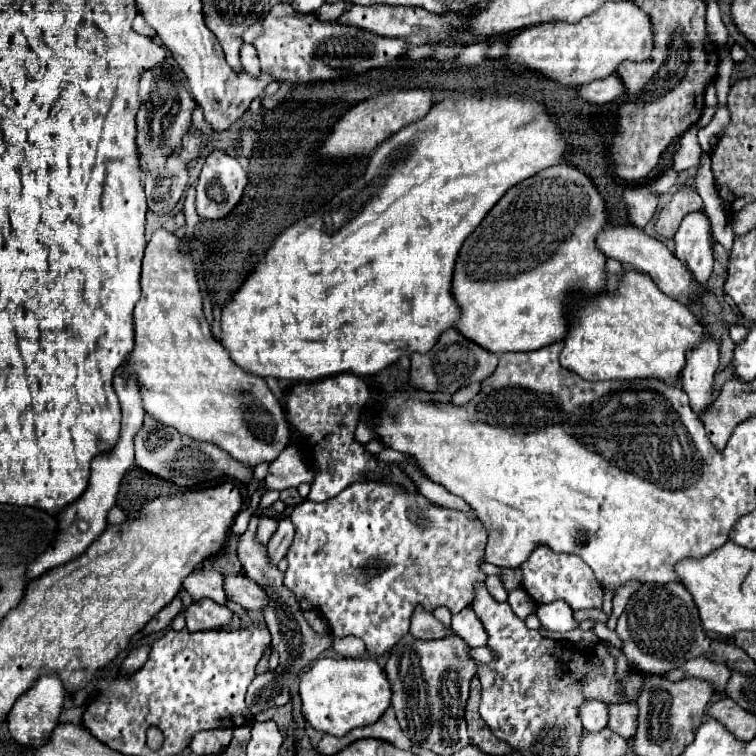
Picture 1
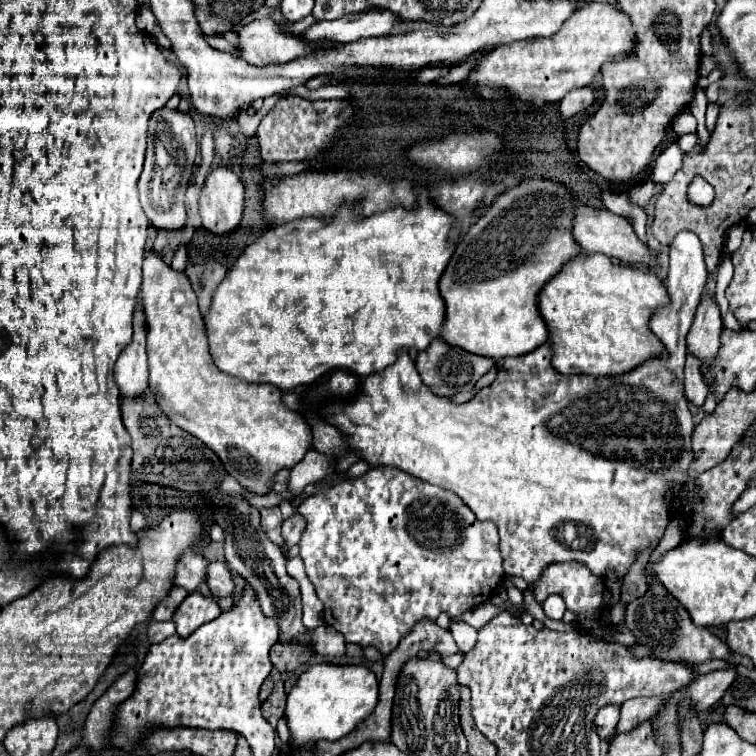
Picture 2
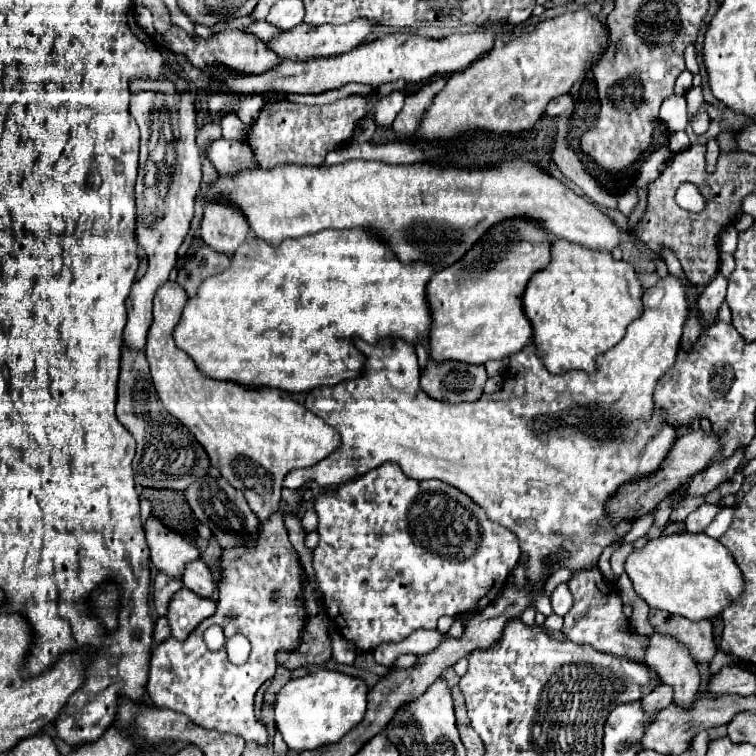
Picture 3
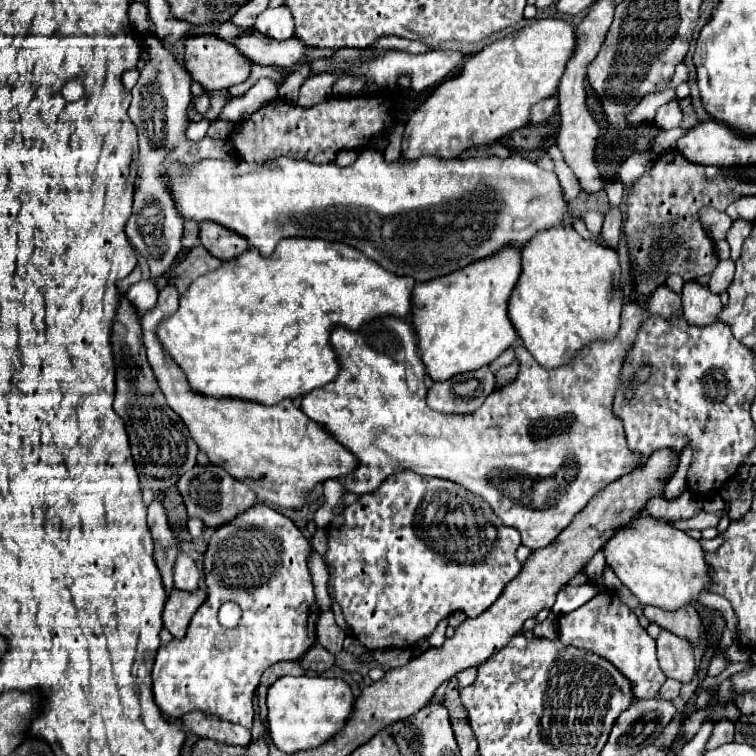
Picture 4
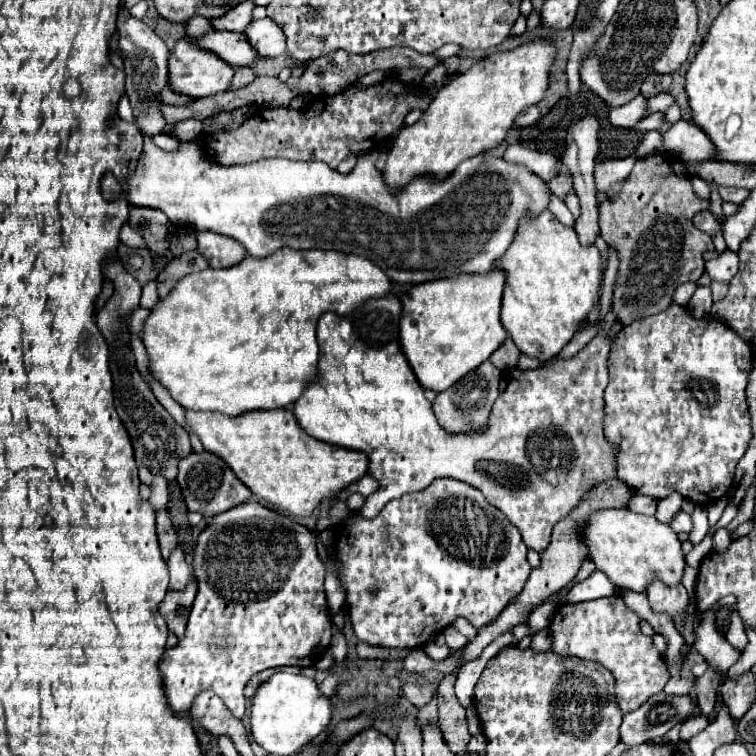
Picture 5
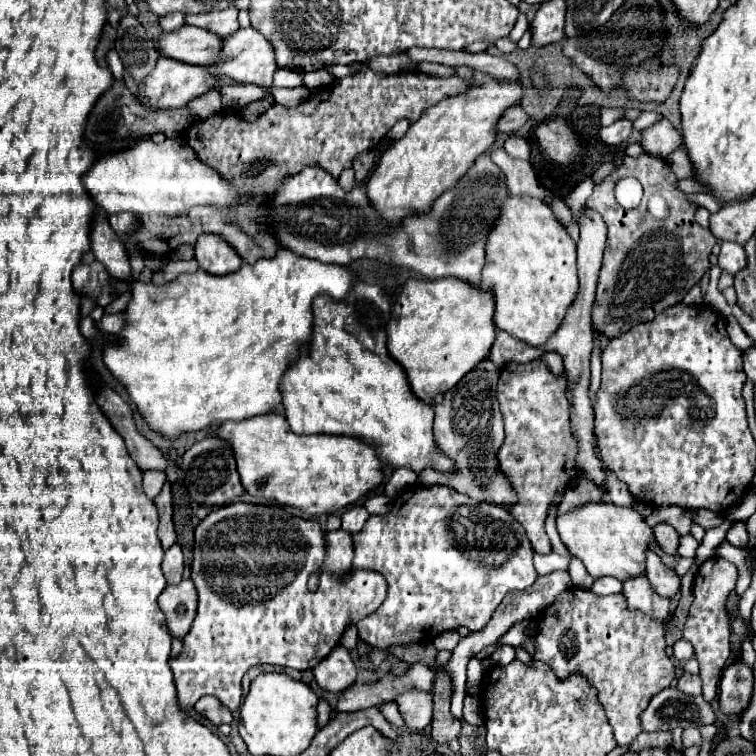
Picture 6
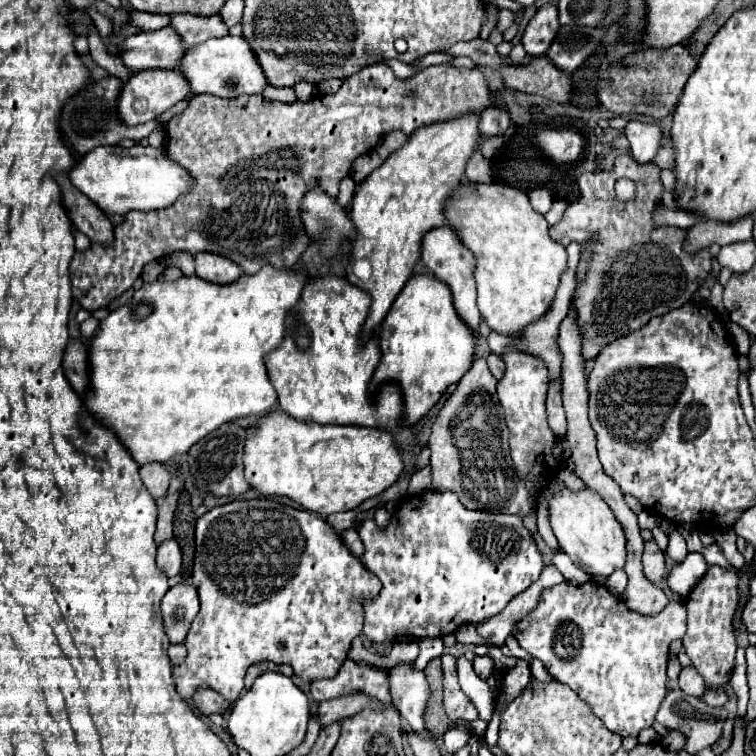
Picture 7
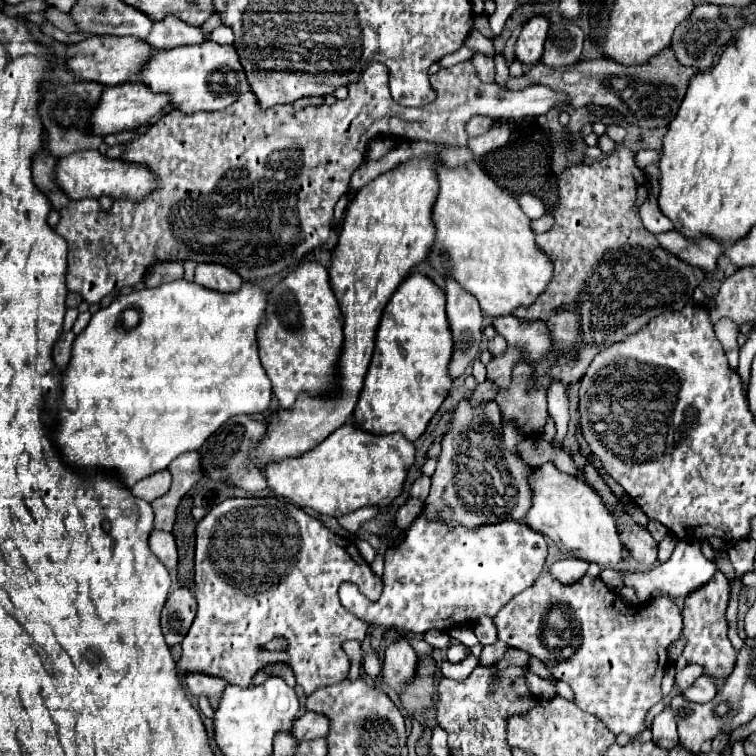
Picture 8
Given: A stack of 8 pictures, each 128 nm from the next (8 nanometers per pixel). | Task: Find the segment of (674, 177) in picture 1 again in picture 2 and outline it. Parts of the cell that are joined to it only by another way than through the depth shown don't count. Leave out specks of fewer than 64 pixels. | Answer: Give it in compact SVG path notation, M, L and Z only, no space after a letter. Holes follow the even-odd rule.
M646 180L644 184L640 184L640 186L636 186L636 188L630 190L630 198L632 198L632 202L636 202L636 204L640 204L640 206L648 206L650 198L652 198L656 192L658 192L658 184L652 182L652 180Z

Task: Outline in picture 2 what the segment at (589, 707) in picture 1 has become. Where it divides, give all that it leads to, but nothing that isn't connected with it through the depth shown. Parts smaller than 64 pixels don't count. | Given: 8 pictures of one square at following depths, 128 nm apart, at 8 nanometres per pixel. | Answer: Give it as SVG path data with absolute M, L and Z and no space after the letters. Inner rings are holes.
M606 706L606 708L598 710L598 716L594 718L594 728L600 738L610 740L612 730L618 722L618 716L620 716L620 706Z

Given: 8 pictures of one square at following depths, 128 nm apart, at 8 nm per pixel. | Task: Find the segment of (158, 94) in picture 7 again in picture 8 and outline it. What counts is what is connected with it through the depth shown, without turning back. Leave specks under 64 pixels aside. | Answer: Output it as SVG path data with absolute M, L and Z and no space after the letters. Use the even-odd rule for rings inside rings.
M124 82L124 84L104 88L102 100L90 120L92 132L106 136L106 134L116 134L122 130L138 128L142 124L148 124L148 120L152 116L162 112L166 106L170 106L170 100L166 100L166 96L158 96L158 92L148 92L148 90L150 88L146 88L144 84L138 84L138 82Z

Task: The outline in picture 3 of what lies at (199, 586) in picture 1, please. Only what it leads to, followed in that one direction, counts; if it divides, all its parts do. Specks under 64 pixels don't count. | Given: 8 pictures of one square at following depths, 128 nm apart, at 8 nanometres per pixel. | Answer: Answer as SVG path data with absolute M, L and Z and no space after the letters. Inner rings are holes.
M150 516L144 524L146 540L150 548L150 560L168 576L182 578L186 564L200 558L200 550L184 540L184 536L172 528L166 528L154 516Z

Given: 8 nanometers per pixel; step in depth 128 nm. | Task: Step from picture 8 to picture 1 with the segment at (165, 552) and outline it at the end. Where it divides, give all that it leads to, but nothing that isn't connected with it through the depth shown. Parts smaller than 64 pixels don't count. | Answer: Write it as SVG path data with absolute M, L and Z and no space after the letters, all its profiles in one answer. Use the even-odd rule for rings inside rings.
M236 574L236 576L224 576L224 590L232 602L238 602L248 612L264 612L270 606L268 592L254 584L254 580Z

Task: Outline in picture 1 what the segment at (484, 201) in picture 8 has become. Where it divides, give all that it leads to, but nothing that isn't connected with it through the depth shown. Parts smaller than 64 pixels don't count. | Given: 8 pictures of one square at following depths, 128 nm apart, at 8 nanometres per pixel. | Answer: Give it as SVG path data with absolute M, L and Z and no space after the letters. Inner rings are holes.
M626 270L616 296L604 292L596 300L578 302L570 312L570 330L564 338L560 364L584 380L662 380L666 384L678 382L686 366L686 354L698 348L704 338L704 324L690 312L686 304L670 300L644 272Z

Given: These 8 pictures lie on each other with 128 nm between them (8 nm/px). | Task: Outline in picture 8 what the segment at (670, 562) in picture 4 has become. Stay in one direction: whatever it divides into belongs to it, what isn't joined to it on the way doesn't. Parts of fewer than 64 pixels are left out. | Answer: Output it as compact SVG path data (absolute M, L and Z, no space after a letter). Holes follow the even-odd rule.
M550 462L542 464L534 472L530 486L532 508L526 514L526 524L532 530L550 536L550 540L556 542L560 552L566 556L586 560L588 564L594 562L600 568L618 568L618 564L622 562L622 542L616 534L616 522L610 510L604 506L602 498L592 492L592 486L588 486L580 478L558 472Z

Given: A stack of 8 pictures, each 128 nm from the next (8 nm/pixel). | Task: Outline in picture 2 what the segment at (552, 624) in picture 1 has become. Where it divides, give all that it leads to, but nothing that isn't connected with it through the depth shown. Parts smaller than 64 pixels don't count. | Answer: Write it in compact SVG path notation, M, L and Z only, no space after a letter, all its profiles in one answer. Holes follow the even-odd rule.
M554 594L554 596L548 596L546 602L542 604L542 608L544 608L546 616L552 618L552 620L562 620L562 616L564 616L564 612L566 612L564 600L562 600L560 596L556 596L556 594Z

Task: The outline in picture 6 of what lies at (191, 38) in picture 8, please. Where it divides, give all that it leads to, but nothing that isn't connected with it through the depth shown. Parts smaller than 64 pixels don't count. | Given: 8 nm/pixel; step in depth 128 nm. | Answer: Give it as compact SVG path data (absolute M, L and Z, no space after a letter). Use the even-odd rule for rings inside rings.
M230 6L222 12L208 12L208 14L188 14L186 16L186 24L192 26L200 26L200 28L208 28L212 32L216 32L218 36L230 36L234 34L240 24L238 24L238 8Z

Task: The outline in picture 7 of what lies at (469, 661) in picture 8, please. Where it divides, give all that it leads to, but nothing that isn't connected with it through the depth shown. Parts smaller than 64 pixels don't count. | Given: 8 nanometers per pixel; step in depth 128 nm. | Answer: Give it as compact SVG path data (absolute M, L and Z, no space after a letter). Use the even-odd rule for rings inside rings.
M464 656L458 658L458 678L460 678L460 686L462 692L472 700L472 704L476 706L480 720L484 720L486 724L490 724L492 714L494 714L494 692L490 690L488 682L482 680L474 668L472 662L468 662Z

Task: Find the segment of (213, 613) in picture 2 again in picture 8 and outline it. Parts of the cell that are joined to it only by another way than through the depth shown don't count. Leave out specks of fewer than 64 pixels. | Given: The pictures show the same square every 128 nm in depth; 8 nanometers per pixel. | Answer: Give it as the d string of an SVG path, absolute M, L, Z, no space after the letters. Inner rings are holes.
M188 588L174 590L162 610L162 632L166 636L166 644L174 646L184 640L188 634L192 620L196 616L196 598Z

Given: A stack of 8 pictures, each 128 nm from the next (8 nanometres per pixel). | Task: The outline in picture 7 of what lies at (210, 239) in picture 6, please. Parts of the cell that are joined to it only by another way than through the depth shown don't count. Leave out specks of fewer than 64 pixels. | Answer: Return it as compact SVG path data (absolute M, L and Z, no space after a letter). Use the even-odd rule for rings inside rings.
M198 252L194 258L196 258L196 276L200 276L208 282L230 284L230 282L238 280L238 276L242 274L238 264L234 264L232 260L226 260L224 256L220 258L218 254Z

